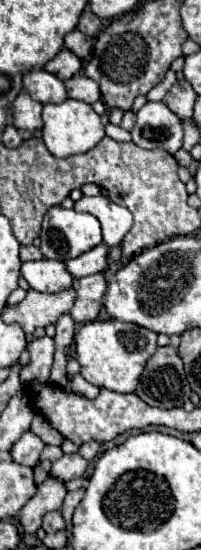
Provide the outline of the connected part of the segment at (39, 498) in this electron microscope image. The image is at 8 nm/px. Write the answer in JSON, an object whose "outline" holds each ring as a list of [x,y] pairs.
{"outline":[[[49,474],[37,488],[37,494],[25,504],[25,508],[21,508],[19,512],[19,522],[23,524],[23,528],[31,534],[35,534],[41,528],[41,520],[47,512],[59,510],[59,506],[63,506],[63,498],[67,494],[65,482],[59,482],[59,478],[55,478],[53,474]]]}

